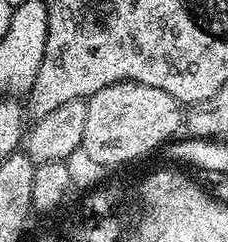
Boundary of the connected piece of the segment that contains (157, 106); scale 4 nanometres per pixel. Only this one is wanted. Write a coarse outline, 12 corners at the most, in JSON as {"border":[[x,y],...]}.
{"border":[[111,83],[86,101],[81,147],[137,161],[183,125],[167,91]]}

